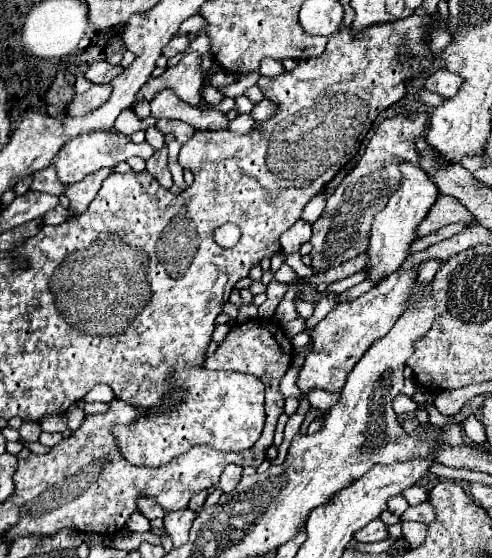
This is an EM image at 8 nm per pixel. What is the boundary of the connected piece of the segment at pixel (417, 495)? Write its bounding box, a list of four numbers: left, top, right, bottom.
[402,486,428,506]

